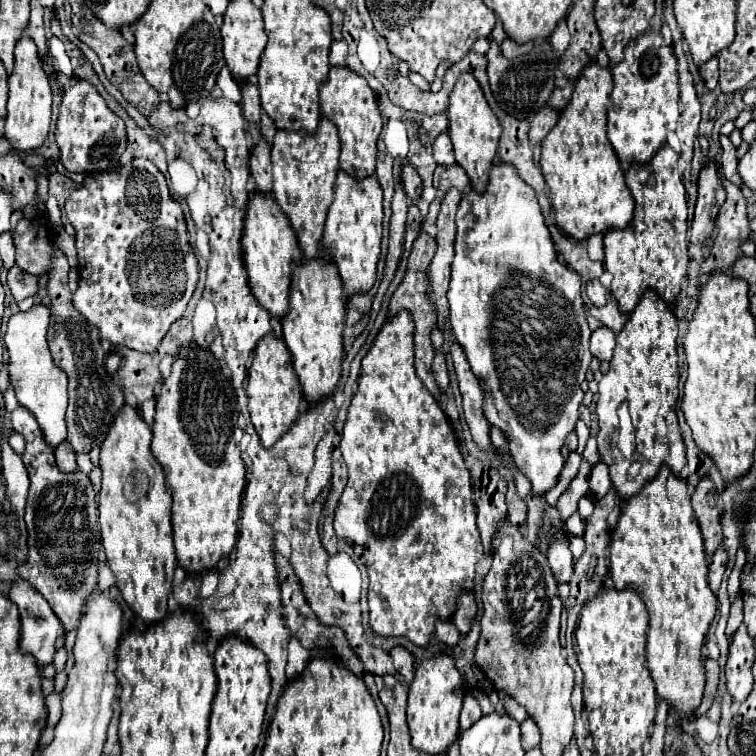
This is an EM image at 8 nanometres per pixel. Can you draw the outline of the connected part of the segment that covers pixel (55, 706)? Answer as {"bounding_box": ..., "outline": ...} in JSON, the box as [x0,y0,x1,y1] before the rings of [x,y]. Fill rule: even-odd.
{"bounding_box":[47,693,61,727],"outline":[[[51,693],[47,697],[47,709],[49,709],[49,721],[47,727],[55,727],[61,719],[61,693]]]}

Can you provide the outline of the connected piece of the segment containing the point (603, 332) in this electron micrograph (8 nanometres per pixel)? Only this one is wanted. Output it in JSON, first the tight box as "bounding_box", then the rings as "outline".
{"bounding_box":[591,327,615,361],"outline":[[[599,327],[597,331],[593,331],[591,335],[593,357],[597,357],[599,361],[609,361],[613,357],[613,349],[615,349],[615,333],[611,329]]]}

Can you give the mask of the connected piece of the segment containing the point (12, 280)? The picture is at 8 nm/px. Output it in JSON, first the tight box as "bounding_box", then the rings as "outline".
{"bounding_box":[7,265,37,303],"outline":[[[17,265],[9,271],[9,277],[7,277],[7,283],[9,283],[9,289],[15,297],[15,301],[19,303],[21,299],[25,297],[33,297],[37,293],[37,277],[25,273],[23,269],[19,269]]]}

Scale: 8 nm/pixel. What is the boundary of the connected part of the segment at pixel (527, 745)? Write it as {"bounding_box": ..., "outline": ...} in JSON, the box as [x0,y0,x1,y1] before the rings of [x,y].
{"bounding_box":[521,717,539,751],"outline":[[[527,717],[521,723],[521,735],[523,735],[523,749],[529,751],[533,745],[539,745],[539,727],[531,717]]]}

